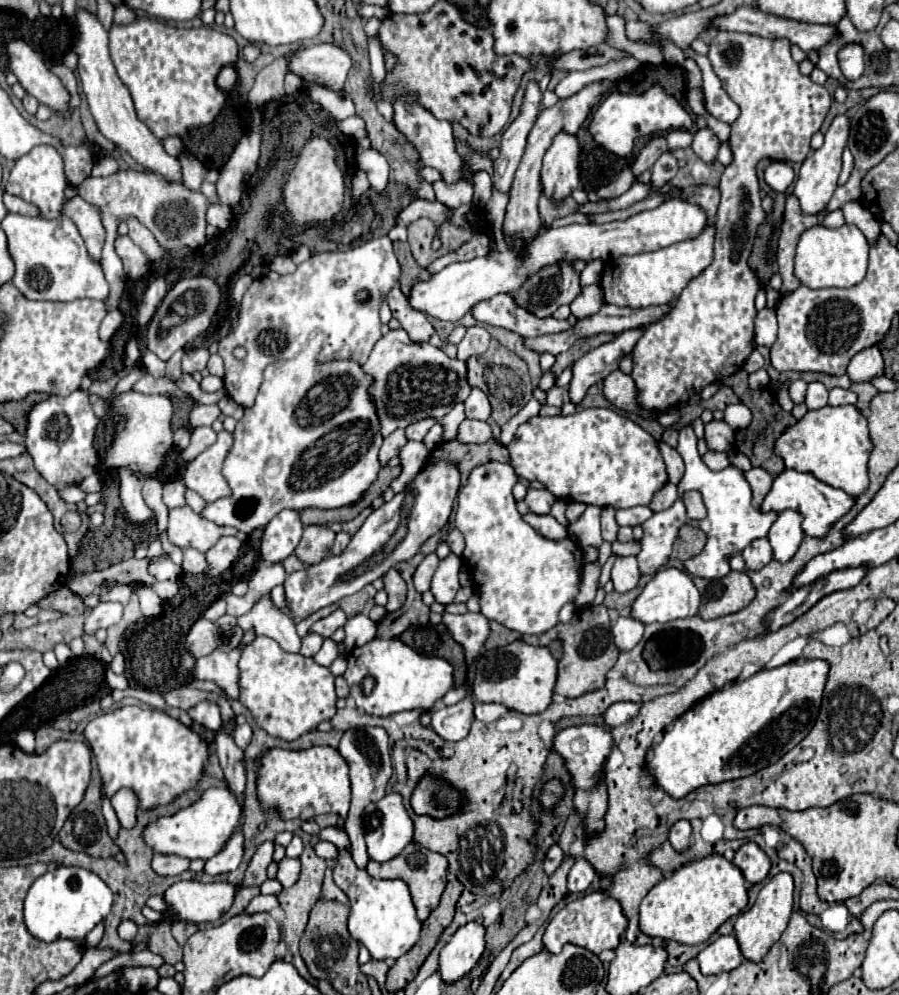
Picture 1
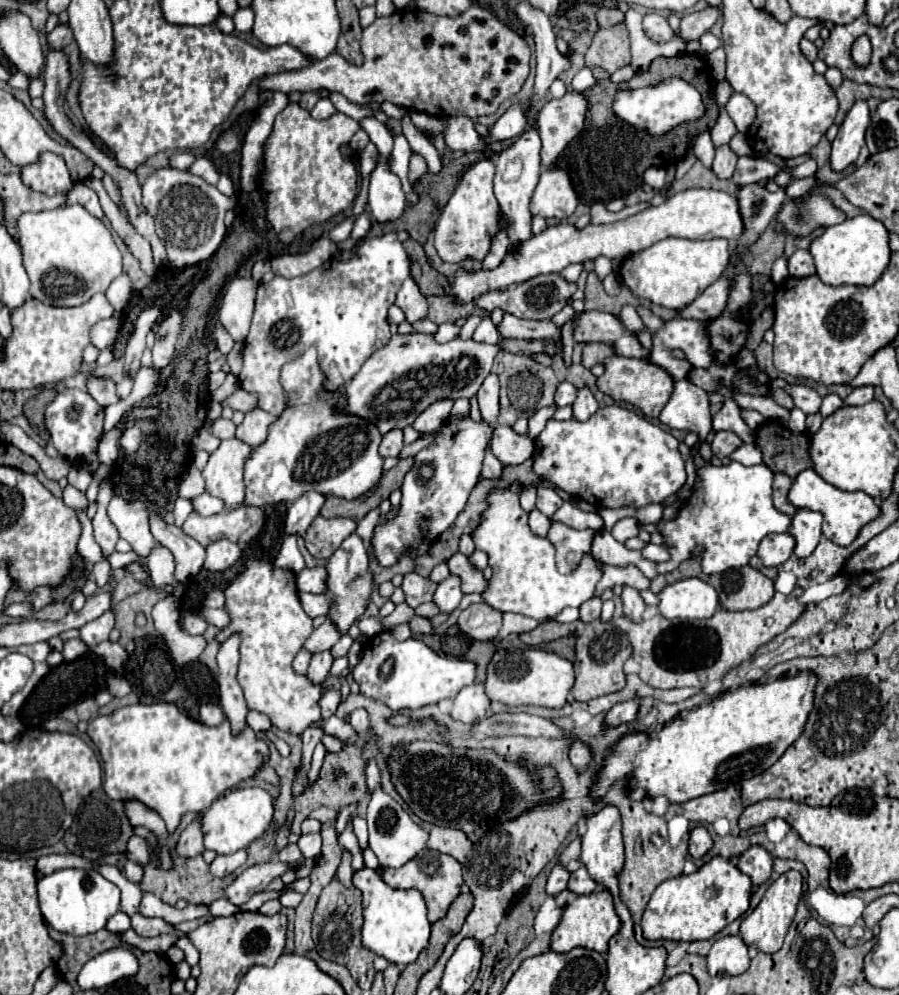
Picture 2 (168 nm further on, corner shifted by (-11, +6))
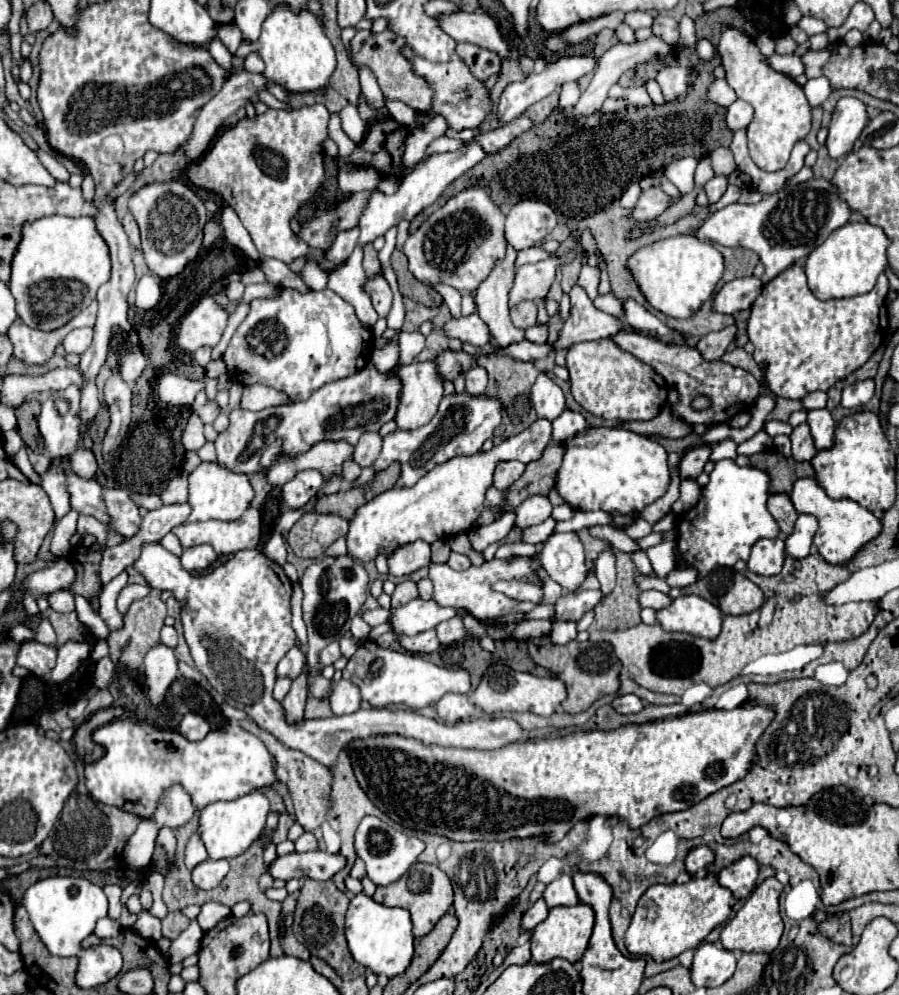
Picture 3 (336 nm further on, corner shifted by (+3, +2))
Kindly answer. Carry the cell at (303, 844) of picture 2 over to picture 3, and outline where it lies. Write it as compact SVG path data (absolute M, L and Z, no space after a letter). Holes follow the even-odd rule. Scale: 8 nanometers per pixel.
M302 833L296 841L296 851L304 853L304 851L314 851L316 849L316 837L312 833Z

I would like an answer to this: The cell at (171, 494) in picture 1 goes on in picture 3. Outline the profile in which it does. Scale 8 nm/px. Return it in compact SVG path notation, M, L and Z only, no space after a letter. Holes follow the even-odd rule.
M166 533L164 537L162 537L162 541L160 541L168 551L172 551L174 555L182 555L182 547L180 547L180 541L176 539L176 535L174 533Z

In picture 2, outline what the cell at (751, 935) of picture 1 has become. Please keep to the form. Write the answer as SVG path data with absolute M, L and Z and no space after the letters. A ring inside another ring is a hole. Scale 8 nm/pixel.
M788 871L788 873L780 875L766 889L766 893L764 893L762 901L758 903L758 907L742 919L740 937L744 939L744 943L758 947L762 953L776 953L784 943L784 937L790 929L790 923L794 921L796 905L798 905L800 897L802 897L802 875L798 871Z

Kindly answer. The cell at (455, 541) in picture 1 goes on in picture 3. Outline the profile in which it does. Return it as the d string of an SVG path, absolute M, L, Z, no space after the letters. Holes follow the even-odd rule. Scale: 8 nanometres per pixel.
M450 553L450 557L448 557L448 565L450 565L452 569L460 571L460 569L468 569L468 567L470 567L470 561L468 561L468 557L466 557L466 555Z

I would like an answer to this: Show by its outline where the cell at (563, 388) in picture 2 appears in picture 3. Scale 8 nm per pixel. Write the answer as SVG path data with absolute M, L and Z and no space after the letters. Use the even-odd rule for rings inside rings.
M544 373L538 375L538 381L532 387L532 405L538 417L546 417L550 421L554 421L566 409L562 389Z

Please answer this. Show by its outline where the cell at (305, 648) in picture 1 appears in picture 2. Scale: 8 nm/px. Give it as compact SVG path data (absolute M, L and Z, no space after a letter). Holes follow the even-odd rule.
M324 651L324 653L316 653L316 655L312 655L312 661L310 661L310 667L308 667L308 673L306 673L306 677L310 679L310 683L320 685L320 683L324 681L324 677L328 675L332 661L334 661L334 659L332 659L330 651Z

